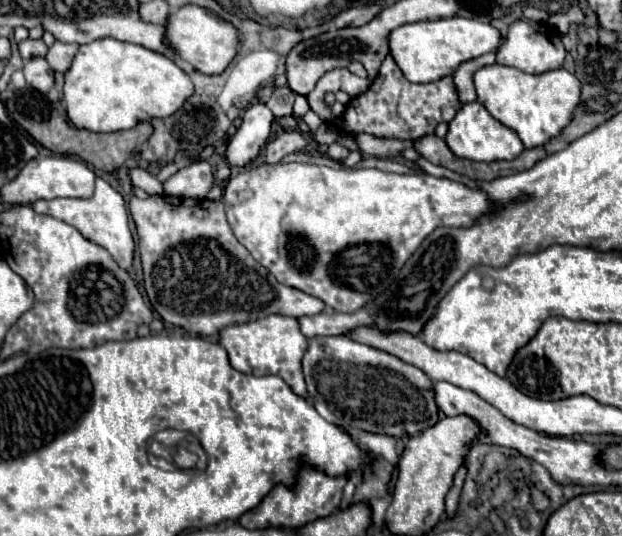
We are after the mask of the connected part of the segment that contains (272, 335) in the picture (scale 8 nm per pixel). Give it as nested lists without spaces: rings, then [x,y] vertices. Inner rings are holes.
[[[267,316],[255,322],[247,324],[237,324],[237,326],[227,326],[221,330],[221,346],[227,350],[231,366],[243,374],[253,374],[253,376],[279,376],[283,378],[289,388],[301,396],[307,398],[307,386],[303,382],[303,370],[301,370],[301,360],[303,354],[307,352],[307,338],[299,330],[299,320],[291,316]]]

